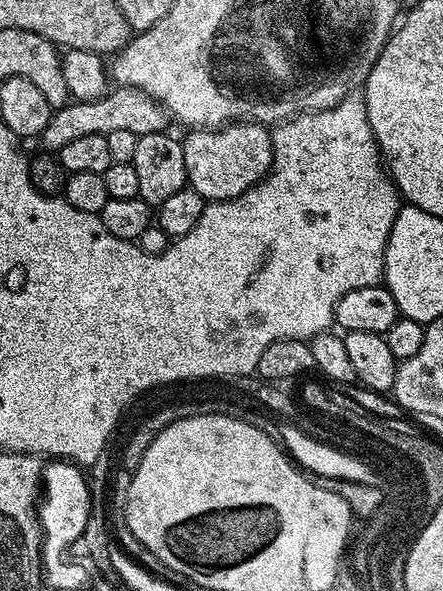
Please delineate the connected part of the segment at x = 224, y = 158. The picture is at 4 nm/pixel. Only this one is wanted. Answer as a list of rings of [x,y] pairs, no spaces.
[[[237,121],[217,129],[191,129],[188,134],[182,138],[187,185],[195,189],[204,202],[228,201],[249,191],[274,166],[271,129],[258,121]]]

